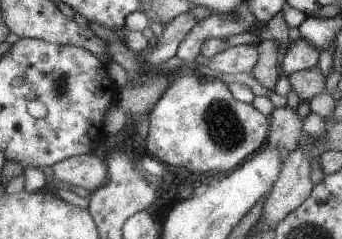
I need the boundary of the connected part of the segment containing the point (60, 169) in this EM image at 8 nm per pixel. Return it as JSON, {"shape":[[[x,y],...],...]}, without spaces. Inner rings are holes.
{"shape":[[[99,152],[70,157],[52,169],[55,180],[87,188],[91,193],[108,183],[108,166]]]}

